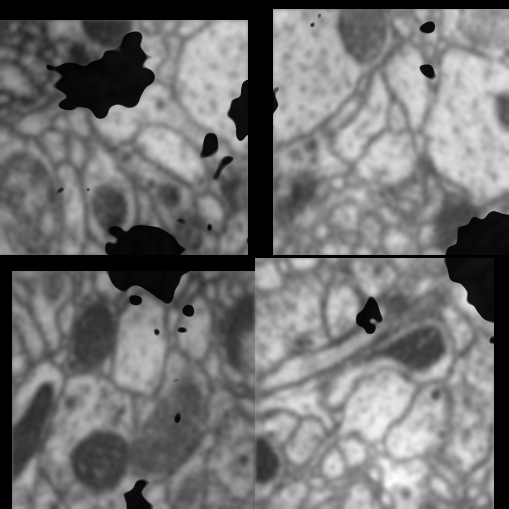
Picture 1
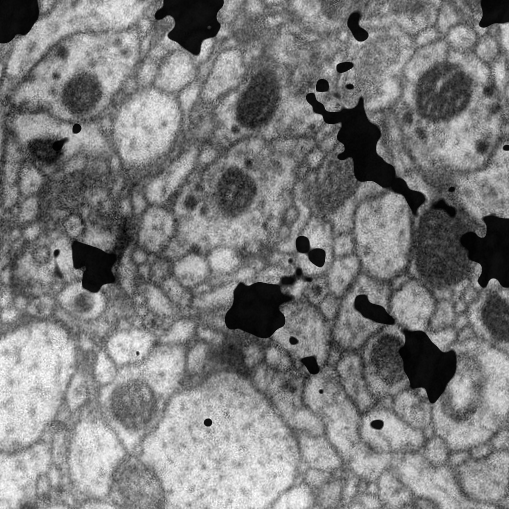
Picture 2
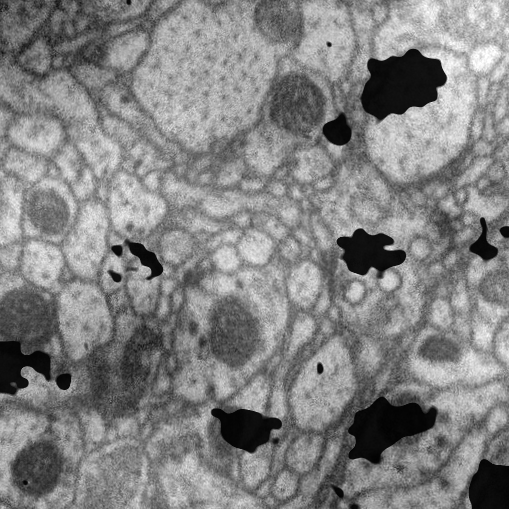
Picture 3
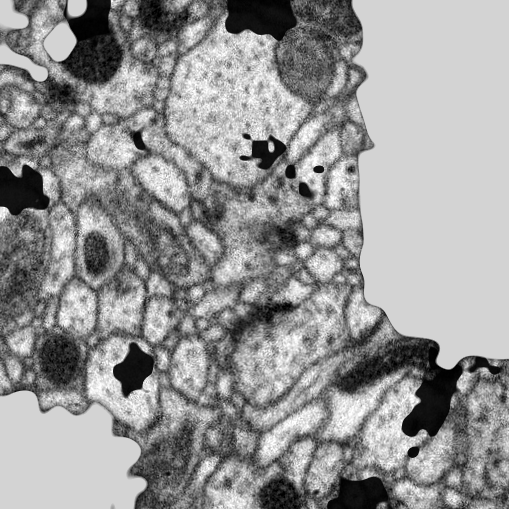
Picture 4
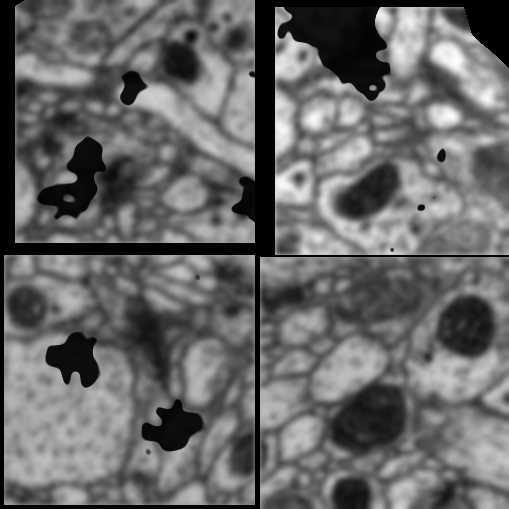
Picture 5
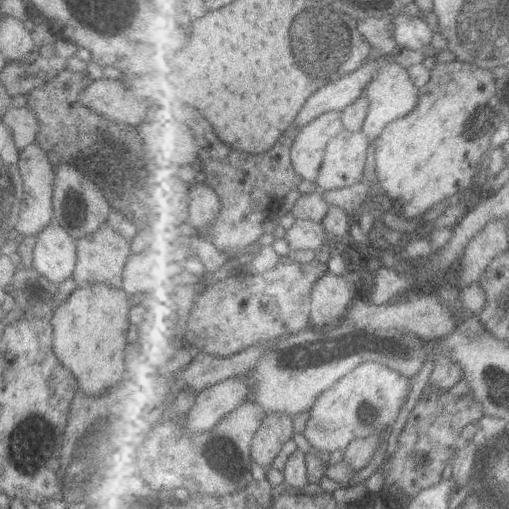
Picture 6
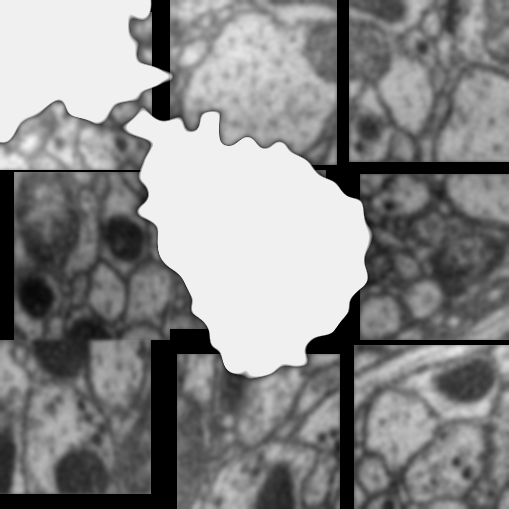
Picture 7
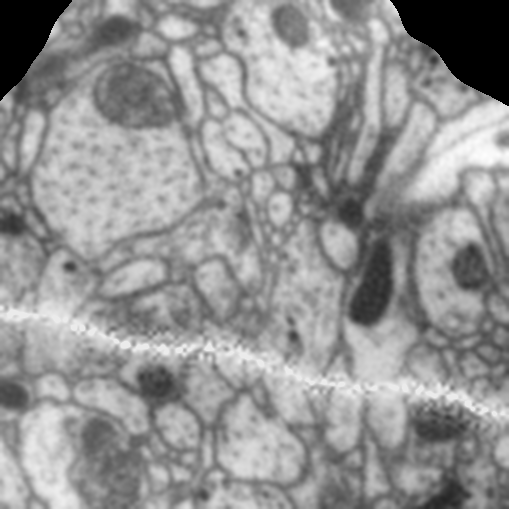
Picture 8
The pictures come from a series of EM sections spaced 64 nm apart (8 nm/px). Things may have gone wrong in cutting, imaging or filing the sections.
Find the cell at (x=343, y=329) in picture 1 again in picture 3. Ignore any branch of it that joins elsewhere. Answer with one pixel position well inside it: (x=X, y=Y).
(x=304, y=287)

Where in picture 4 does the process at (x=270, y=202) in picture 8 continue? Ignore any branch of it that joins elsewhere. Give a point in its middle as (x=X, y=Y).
(x=325, y=263)

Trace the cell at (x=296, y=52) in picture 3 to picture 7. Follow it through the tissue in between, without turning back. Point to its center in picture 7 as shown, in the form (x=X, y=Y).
(x=407, y=90)

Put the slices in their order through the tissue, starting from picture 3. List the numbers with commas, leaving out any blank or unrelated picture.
3, 2, 5, 7, 1, 4, 6, 8

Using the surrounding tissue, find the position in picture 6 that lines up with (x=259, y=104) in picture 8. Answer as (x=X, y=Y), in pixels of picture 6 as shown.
(x=383, y=148)

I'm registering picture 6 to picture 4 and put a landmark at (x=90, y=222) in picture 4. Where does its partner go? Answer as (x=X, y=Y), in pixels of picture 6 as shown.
(x=66, y=172)

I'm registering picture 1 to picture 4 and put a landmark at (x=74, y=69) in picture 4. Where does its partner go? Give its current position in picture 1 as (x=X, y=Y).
(x=91, y=34)

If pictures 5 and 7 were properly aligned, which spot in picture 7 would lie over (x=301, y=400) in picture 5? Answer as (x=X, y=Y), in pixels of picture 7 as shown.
(x=140, y=309)

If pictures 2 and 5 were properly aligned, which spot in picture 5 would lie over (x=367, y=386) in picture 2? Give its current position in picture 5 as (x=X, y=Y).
(x=215, y=465)

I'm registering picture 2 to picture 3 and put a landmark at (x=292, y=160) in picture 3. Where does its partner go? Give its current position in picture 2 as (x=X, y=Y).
(x=145, y=352)

